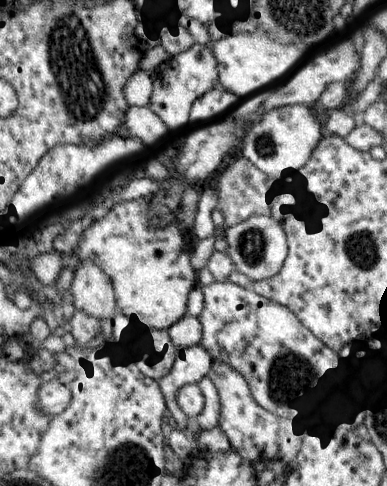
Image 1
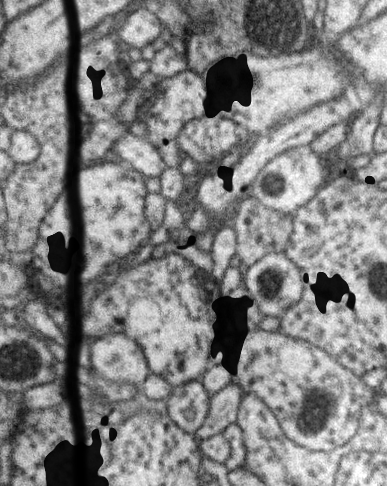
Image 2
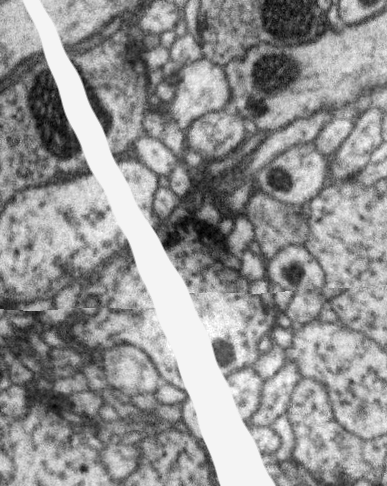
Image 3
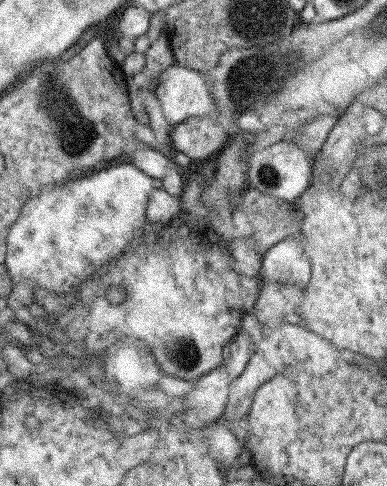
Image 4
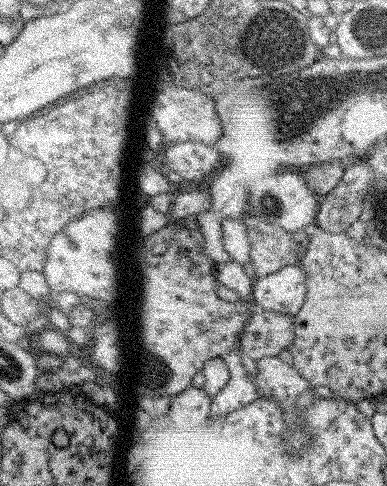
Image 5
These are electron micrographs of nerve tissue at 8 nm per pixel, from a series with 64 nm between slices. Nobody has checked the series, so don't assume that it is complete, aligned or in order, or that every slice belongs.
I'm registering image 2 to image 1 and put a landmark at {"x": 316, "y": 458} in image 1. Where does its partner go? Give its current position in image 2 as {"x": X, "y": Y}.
{"x": 356, "y": 484}

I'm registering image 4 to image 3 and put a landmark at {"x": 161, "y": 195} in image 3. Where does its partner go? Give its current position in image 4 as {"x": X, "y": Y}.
{"x": 154, "y": 197}

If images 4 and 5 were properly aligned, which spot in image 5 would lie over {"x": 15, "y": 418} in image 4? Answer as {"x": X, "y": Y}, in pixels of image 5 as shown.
{"x": 43, "y": 427}

